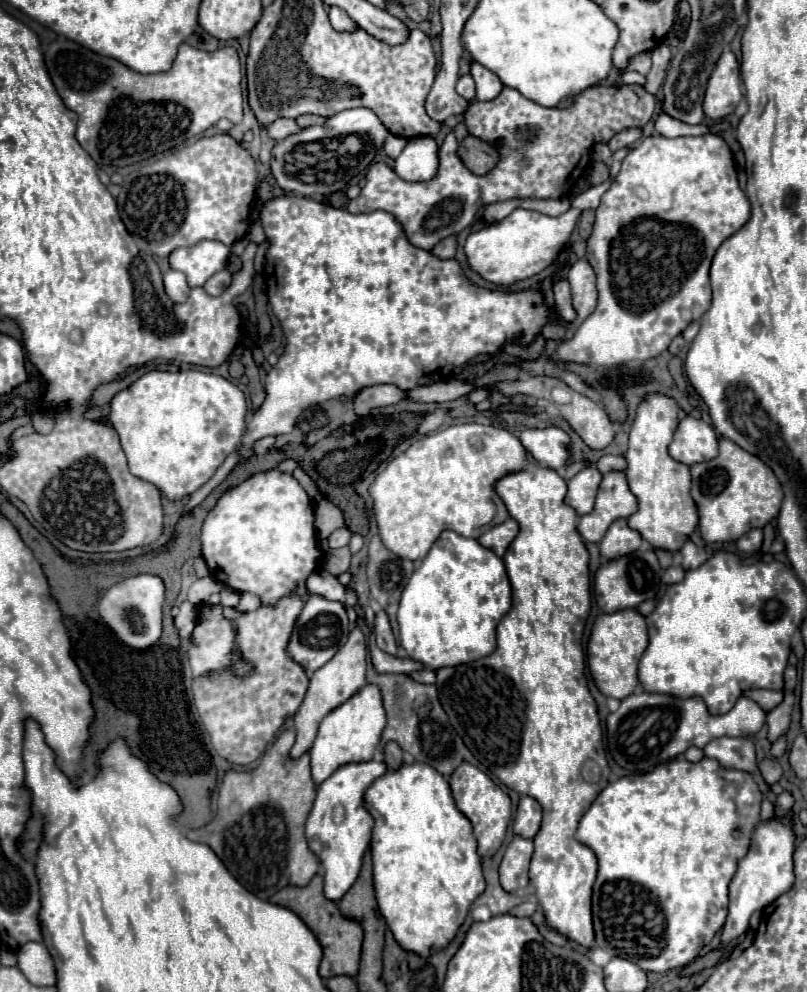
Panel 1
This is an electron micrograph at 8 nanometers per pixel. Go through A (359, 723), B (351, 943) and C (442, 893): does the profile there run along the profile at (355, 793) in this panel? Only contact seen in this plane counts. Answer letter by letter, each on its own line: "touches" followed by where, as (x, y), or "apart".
A: touches (342, 765)
B: touches (323, 889)
C: touches (368, 809)

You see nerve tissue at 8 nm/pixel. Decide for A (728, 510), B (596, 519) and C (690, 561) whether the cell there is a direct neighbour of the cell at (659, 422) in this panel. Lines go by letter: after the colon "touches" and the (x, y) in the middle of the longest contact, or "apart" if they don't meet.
A: touches (691, 497)
B: touches (633, 494)
C: touches (682, 546)

